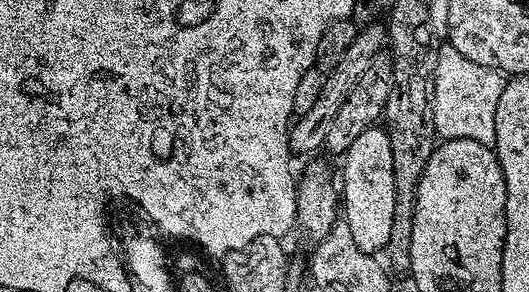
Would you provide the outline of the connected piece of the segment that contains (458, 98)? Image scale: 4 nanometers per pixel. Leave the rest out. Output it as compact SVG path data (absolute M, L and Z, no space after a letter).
M442 42L438 51L438 65L434 73L434 91L429 120L434 125L435 134L442 140L469 138L482 145L494 146L496 141L496 113L498 100L504 90L507 79L497 69L481 67L466 59L450 42Z

